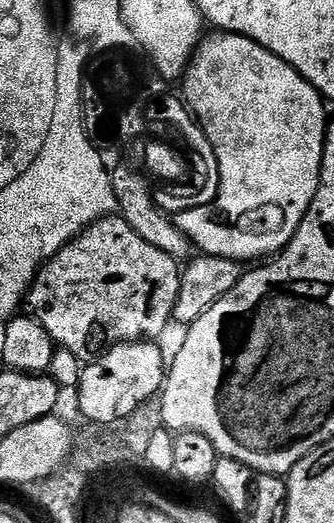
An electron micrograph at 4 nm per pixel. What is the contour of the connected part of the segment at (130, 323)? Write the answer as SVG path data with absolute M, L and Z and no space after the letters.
M120 215L103 217L83 229L74 240L49 258L38 270L28 294L29 312L52 335L55 346L67 349L82 363L106 352L107 348L123 341L150 341L158 339L172 325L180 283L180 265L164 251L144 243Z

